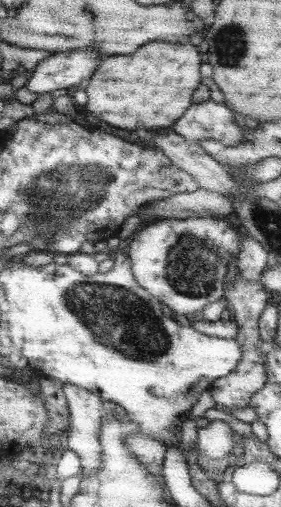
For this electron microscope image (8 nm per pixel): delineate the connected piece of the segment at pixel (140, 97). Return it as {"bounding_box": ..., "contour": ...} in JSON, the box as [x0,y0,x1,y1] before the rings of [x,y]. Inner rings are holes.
{"bounding_box":[86,42,200,130],"contour":[[[149,42],[148,45],[142,46],[138,52],[128,55],[112,55],[103,59],[100,68],[94,74],[87,84],[87,93],[89,101],[86,104],[87,110],[94,114],[96,118],[124,128],[124,130],[138,130],[138,128],[170,128],[170,124],[182,116],[182,112],[188,108],[190,104],[190,96],[196,90],[196,86],[200,84],[200,74],[198,74],[198,66],[200,66],[200,54],[194,48],[192,43],[176,42]]]}

